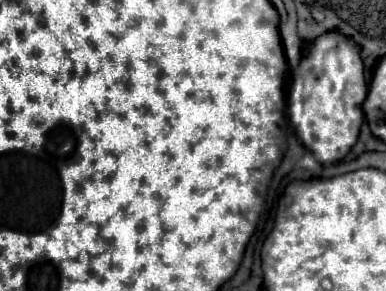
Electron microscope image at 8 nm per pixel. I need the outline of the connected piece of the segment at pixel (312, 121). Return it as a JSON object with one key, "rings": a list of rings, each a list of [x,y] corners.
{"rings":[[[334,31],[322,35],[294,70],[294,83],[288,95],[290,121],[318,163],[336,163],[354,147],[364,117],[362,101],[366,93],[364,65],[354,41]]]}

